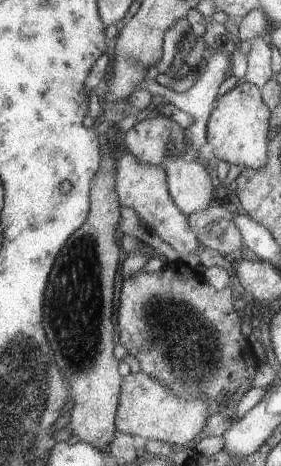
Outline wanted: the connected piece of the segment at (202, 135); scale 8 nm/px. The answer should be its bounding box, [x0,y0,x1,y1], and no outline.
[137,53,232,155]

